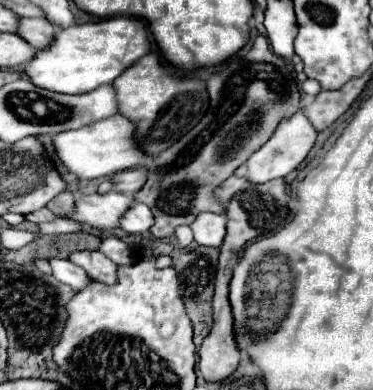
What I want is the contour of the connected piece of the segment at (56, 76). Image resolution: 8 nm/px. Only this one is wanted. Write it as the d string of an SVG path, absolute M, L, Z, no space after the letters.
M107 18L81 26L69 26L55 32L55 38L45 50L37 50L35 56L23 66L23 74L37 86L61 94L83 94L103 84L111 84L131 62L149 52L147 28L139 18Z

